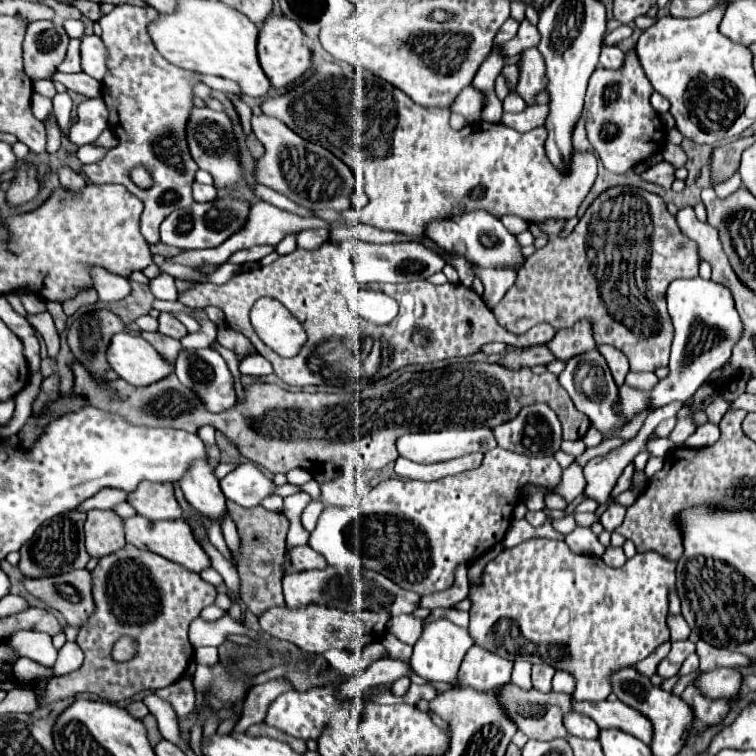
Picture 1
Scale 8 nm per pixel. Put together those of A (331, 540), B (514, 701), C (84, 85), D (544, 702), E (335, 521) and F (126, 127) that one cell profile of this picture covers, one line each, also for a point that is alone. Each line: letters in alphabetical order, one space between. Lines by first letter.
A E
B D
C
F

